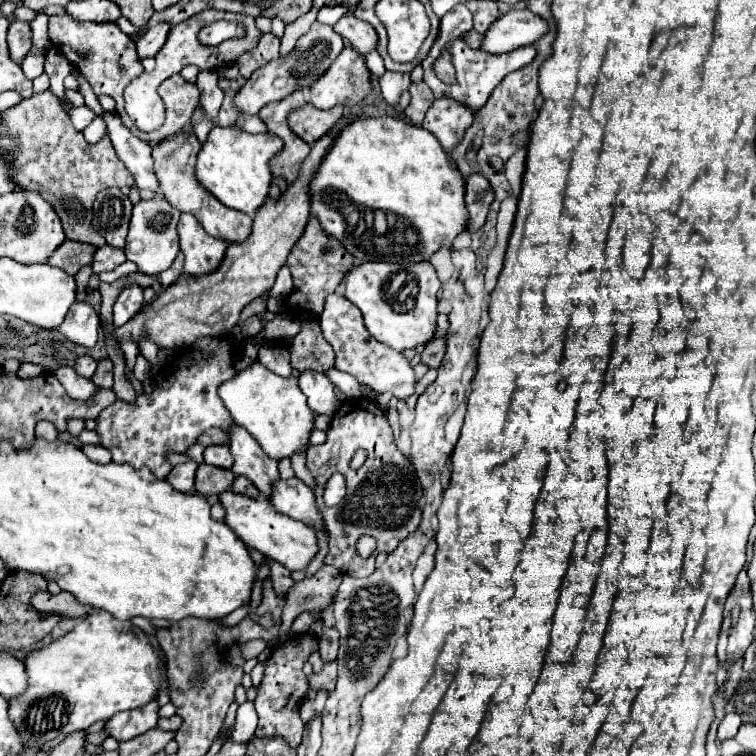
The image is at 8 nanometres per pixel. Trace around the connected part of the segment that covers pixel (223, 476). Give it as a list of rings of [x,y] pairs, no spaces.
[[[200,464],[198,472],[196,472],[196,490],[204,496],[220,494],[232,486],[234,478],[236,478],[236,474],[232,470]]]

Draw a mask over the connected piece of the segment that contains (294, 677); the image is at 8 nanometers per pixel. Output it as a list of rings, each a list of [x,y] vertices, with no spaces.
[[[302,634],[302,636],[290,636],[286,646],[276,650],[264,670],[264,678],[258,686],[258,696],[254,700],[256,704],[256,714],[258,714],[258,728],[256,736],[282,736],[290,740],[290,746],[298,746],[302,732],[304,732],[304,722],[298,716],[298,708],[304,700],[304,694],[308,690],[306,674],[302,672],[304,662],[308,660],[310,652],[318,648],[318,642],[312,634]]]

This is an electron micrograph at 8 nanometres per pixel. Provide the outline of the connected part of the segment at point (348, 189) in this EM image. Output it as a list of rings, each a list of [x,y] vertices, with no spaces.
[[[366,116],[348,122],[334,138],[328,154],[308,186],[310,214],[322,224],[328,236],[334,236],[356,258],[356,262],[408,262],[430,260],[440,244],[452,246],[452,240],[464,232],[468,214],[464,204],[464,178],[450,166],[440,142],[432,132],[392,116]]]

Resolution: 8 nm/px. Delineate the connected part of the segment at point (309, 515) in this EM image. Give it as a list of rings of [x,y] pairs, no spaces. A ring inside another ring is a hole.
[[[288,478],[288,480],[276,480],[272,484],[270,492],[270,504],[282,512],[292,516],[294,520],[300,520],[304,524],[322,524],[322,516],[314,502],[314,492],[300,480],[300,478]]]

